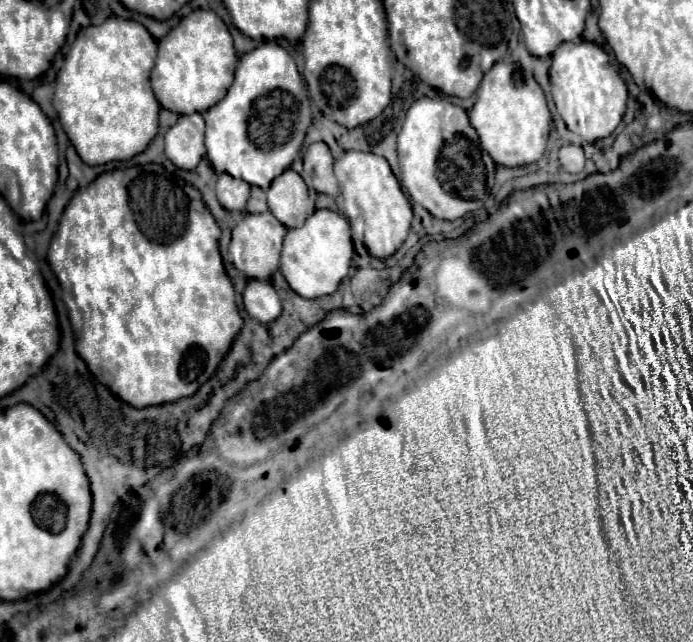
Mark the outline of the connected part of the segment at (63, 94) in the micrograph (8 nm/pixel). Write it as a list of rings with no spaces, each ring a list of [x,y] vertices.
[[[109,16],[103,24],[89,26],[85,32],[79,30],[77,36],[55,82],[53,106],[63,130],[85,164],[129,160],[143,152],[157,134],[161,106],[149,84],[157,42],[141,24],[117,16]]]

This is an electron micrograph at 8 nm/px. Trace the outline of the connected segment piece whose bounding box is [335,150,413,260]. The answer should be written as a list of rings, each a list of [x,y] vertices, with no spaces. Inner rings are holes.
[[[345,152],[339,160],[335,160],[335,176],[339,184],[353,182],[355,188],[355,202],[363,212],[365,218],[365,246],[371,256],[375,258],[389,258],[397,252],[403,240],[409,234],[409,226],[413,220],[413,211],[409,200],[405,198],[397,178],[393,176],[385,158],[375,156],[371,152]]]

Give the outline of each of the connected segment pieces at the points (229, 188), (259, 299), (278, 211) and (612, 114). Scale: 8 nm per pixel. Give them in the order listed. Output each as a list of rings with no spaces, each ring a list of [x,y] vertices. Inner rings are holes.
[[[219,176],[217,180],[217,200],[219,204],[233,212],[233,210],[245,210],[245,204],[249,200],[249,192],[251,192],[251,186],[245,182],[245,180],[235,180],[233,176]]]
[[[249,280],[243,292],[243,302],[249,316],[261,324],[269,324],[281,314],[279,294],[267,280]]]
[[[295,170],[283,172],[267,190],[267,204],[273,216],[287,228],[297,228],[305,222],[309,192],[303,178]]]
[[[587,40],[563,42],[551,56],[551,96],[567,128],[589,144],[607,138],[619,126],[627,108],[627,86],[619,76],[619,68],[609,62],[602,47]]]

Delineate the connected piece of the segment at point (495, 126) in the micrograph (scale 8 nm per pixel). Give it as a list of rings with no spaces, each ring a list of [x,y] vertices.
[[[501,60],[483,76],[475,96],[477,102],[469,110],[469,120],[495,164],[513,168],[537,162],[543,156],[551,128],[551,112],[531,72],[523,70],[519,64]]]

